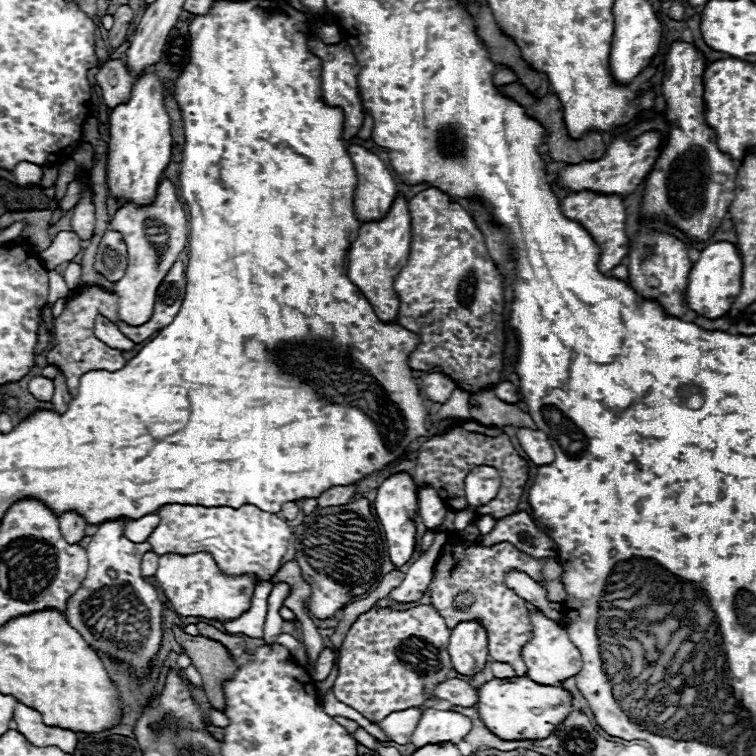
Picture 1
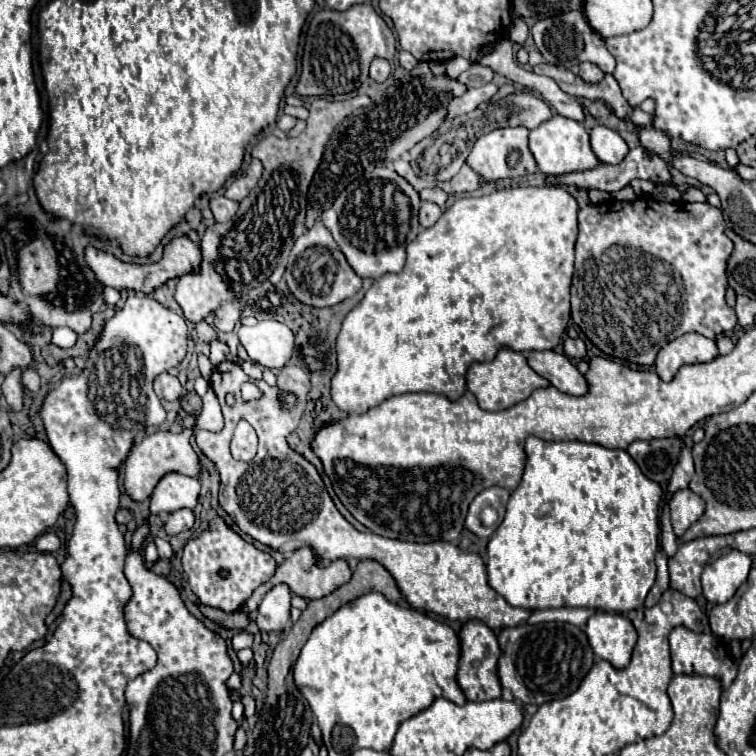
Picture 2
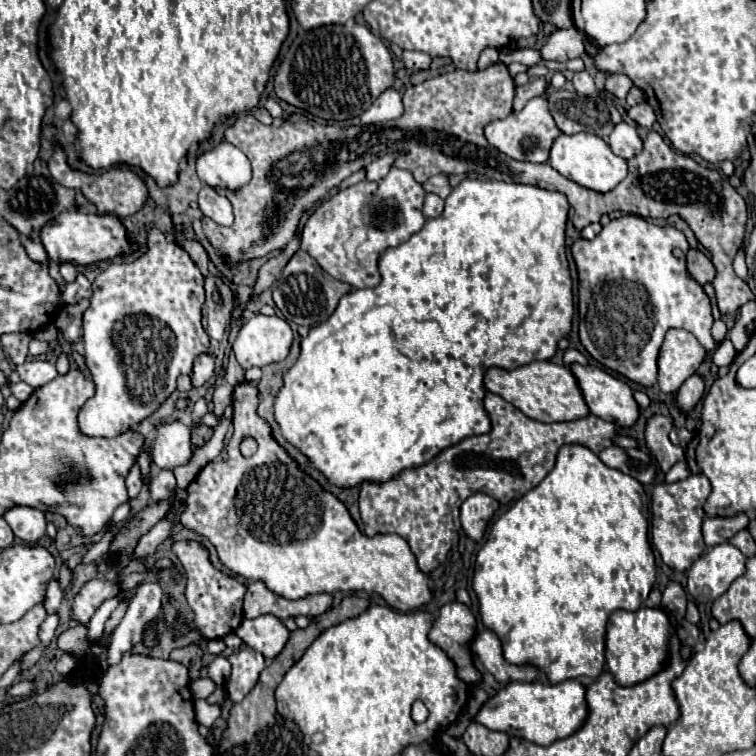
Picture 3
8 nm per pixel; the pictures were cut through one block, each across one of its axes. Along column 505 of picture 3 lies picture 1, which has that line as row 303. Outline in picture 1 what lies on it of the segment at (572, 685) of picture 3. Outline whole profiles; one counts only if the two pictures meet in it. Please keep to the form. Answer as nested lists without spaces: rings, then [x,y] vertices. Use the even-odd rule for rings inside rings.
[[[714,242],[700,252],[700,258],[694,262],[690,270],[686,302],[700,316],[722,318],[734,304],[740,288],[742,288],[742,256],[738,248],[730,242]]]

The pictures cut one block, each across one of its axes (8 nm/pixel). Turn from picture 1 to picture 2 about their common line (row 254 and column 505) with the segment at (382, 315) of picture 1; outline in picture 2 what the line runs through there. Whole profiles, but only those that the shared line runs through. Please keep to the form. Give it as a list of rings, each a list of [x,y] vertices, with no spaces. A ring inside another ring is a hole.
[[[500,348],[492,362],[472,364],[468,370],[468,390],[476,396],[482,410],[506,410],[530,396],[536,388],[548,388],[550,382],[538,376],[530,366],[524,354],[514,352],[510,348]]]

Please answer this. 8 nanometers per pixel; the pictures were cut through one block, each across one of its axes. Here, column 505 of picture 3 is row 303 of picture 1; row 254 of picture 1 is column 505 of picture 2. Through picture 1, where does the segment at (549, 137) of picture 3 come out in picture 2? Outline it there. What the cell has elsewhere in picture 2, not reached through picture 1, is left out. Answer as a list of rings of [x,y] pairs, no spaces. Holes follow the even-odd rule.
[[[498,128],[498,130],[492,130],[492,132],[480,136],[474,142],[466,164],[472,170],[476,170],[484,178],[484,182],[528,176],[528,174],[534,174],[538,170],[536,160],[528,148],[528,128]]]

